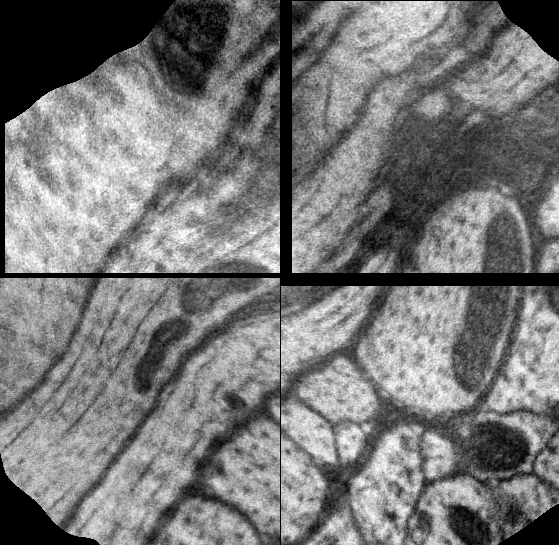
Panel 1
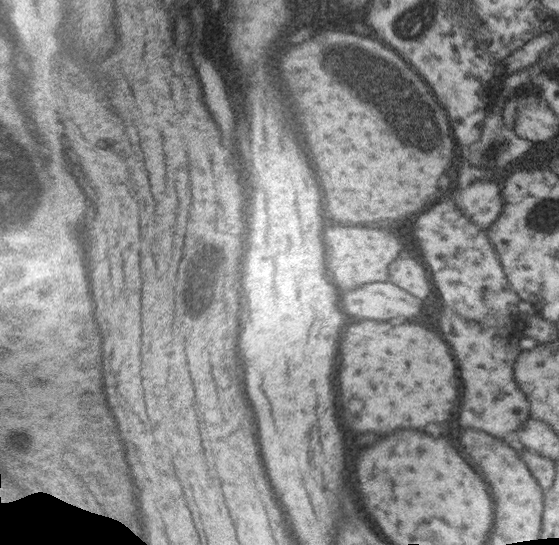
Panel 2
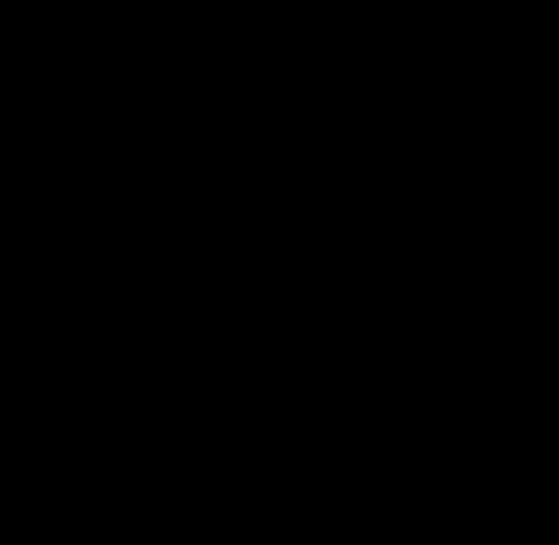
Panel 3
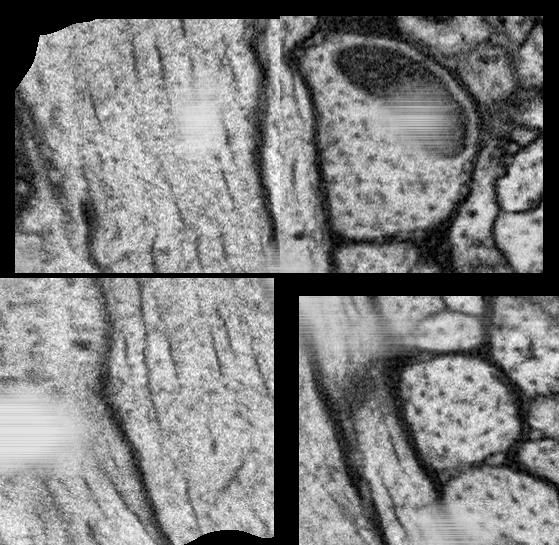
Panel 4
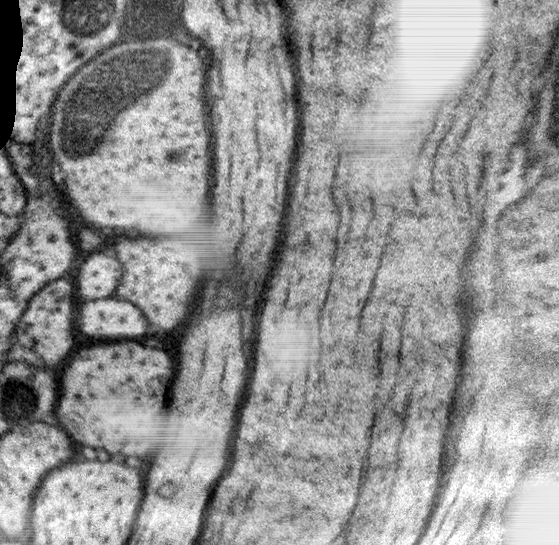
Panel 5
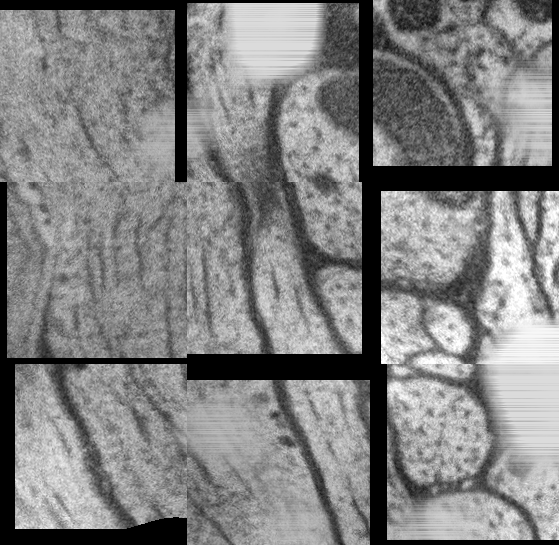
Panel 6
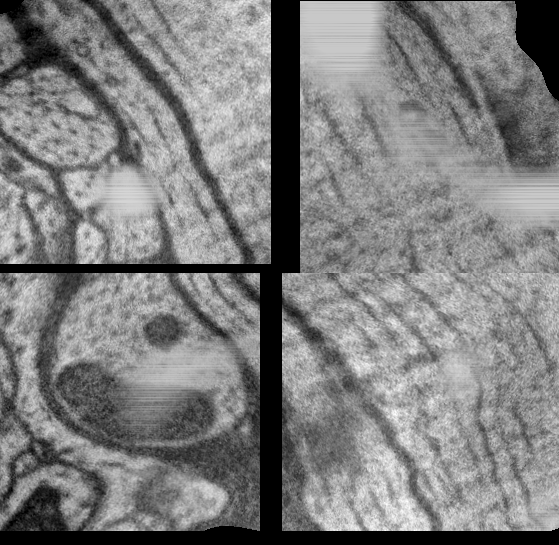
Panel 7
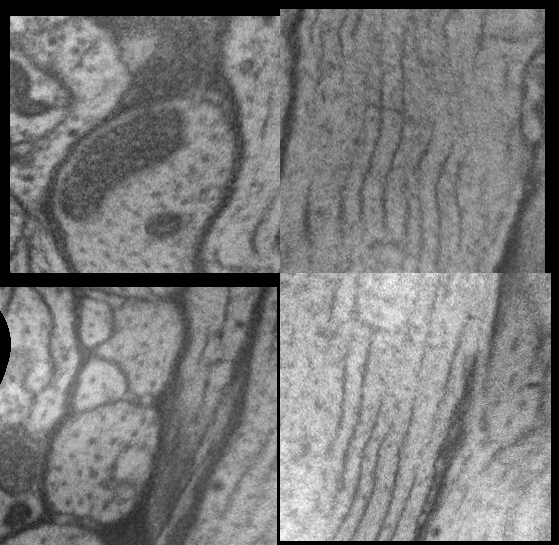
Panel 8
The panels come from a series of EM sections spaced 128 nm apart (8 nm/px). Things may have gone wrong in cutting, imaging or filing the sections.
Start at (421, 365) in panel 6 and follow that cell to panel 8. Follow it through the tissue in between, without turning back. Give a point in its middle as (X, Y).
(98, 381)

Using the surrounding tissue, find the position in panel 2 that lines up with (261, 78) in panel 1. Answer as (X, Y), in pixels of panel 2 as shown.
(68, 141)

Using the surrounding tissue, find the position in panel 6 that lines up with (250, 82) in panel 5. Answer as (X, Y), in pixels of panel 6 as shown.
(234, 111)

